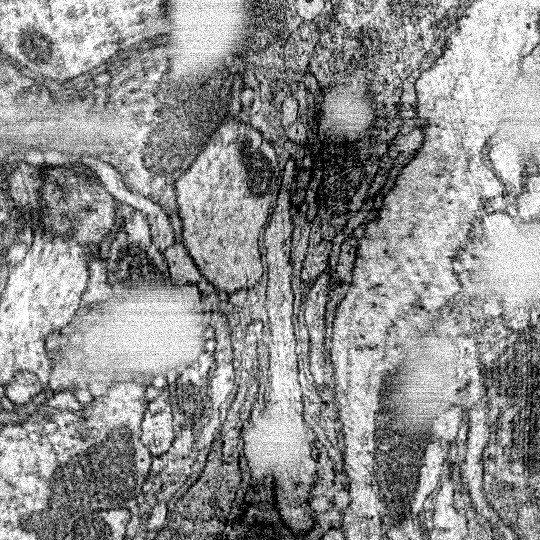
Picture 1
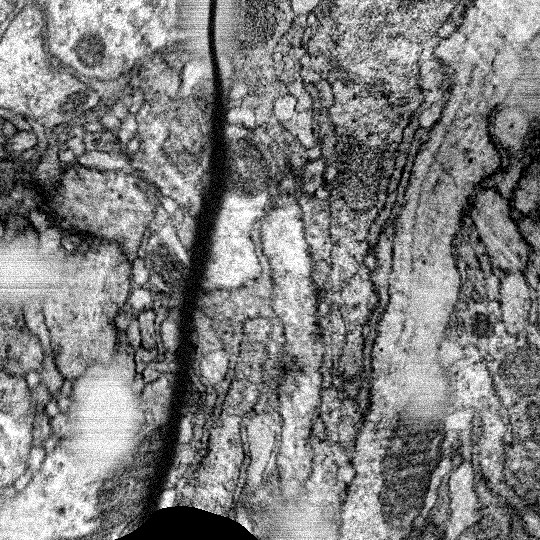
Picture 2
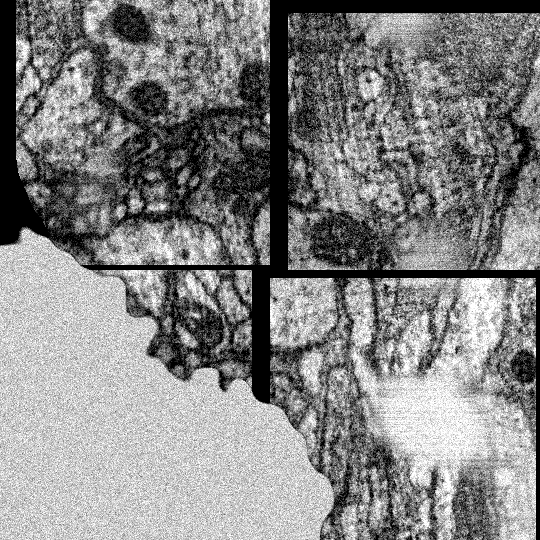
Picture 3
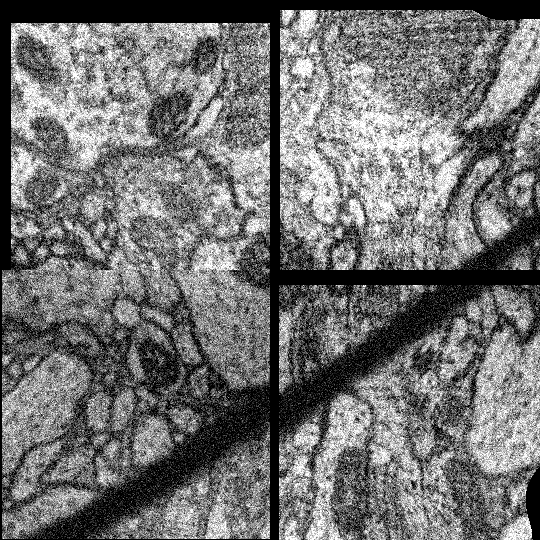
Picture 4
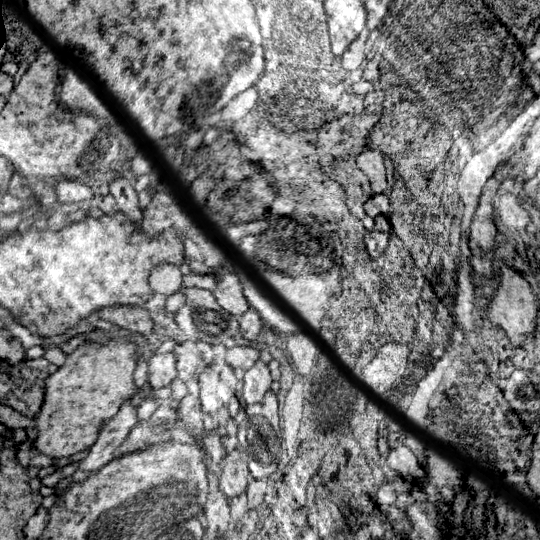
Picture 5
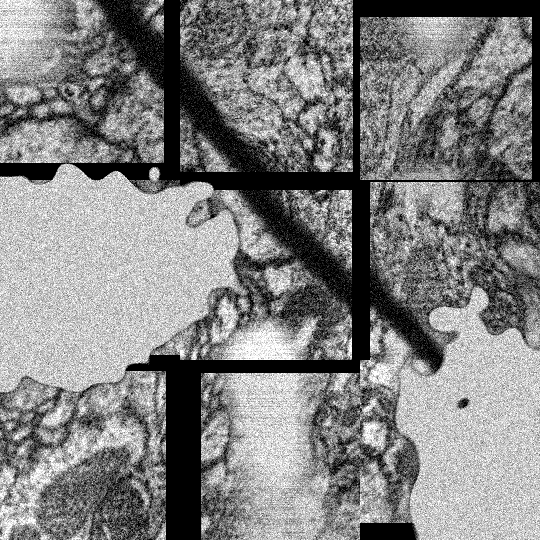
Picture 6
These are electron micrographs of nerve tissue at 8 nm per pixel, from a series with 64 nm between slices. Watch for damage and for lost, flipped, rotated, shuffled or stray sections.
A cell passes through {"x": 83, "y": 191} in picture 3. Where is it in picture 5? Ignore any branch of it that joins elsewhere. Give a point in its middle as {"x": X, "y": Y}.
{"x": 67, "y": 191}

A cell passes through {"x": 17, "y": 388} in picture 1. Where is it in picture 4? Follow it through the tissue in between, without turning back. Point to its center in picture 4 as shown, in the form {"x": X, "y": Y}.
{"x": 37, "y": 461}

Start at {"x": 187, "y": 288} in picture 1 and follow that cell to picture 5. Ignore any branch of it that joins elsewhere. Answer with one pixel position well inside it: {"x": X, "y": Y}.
{"x": 251, "y": 325}

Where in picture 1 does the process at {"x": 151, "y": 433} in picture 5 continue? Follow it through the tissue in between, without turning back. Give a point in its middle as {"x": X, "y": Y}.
{"x": 68, "y": 359}

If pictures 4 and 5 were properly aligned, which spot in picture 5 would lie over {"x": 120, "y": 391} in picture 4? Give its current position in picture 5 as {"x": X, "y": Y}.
{"x": 176, "y": 348}

